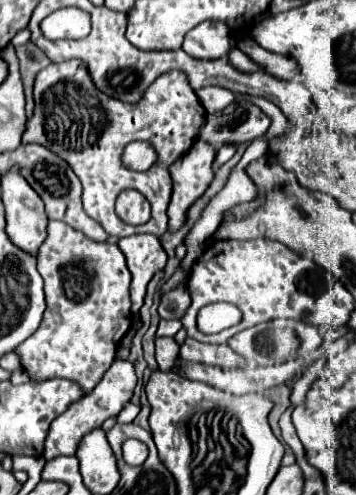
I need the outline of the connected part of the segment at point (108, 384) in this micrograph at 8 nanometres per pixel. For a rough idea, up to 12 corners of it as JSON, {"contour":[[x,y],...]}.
{"contour":[[117,358],[101,382],[53,420],[43,458],[77,444],[131,400],[137,376]]}

